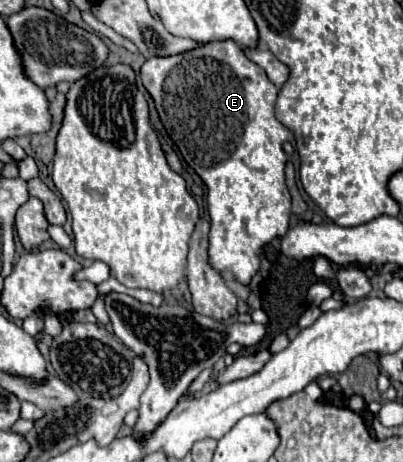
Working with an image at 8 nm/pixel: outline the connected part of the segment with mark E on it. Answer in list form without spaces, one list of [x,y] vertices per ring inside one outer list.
[[[211,41],[207,45],[199,45],[193,51],[187,51],[183,55],[173,55],[173,57],[151,57],[143,63],[141,67],[141,81],[145,85],[145,89],[149,91],[149,95],[155,101],[155,109],[161,117],[161,123],[167,131],[167,135],[171,137],[171,141],[177,145],[177,149],[181,151],[185,163],[203,179],[205,187],[207,187],[207,211],[211,217],[211,233],[209,233],[209,265],[219,271],[219,273],[233,273],[233,277],[243,283],[249,285],[253,275],[259,271],[259,255],[263,251],[265,245],[269,245],[273,239],[283,237],[289,231],[289,221],[291,221],[291,197],[289,191],[285,187],[285,153],[281,149],[283,141],[291,141],[291,131],[287,131],[287,127],[283,127],[283,123],[279,123],[273,115],[273,107],[275,107],[275,99],[277,99],[277,87],[267,79],[265,71],[255,65],[253,61],[249,61],[241,47],[235,41]]]

